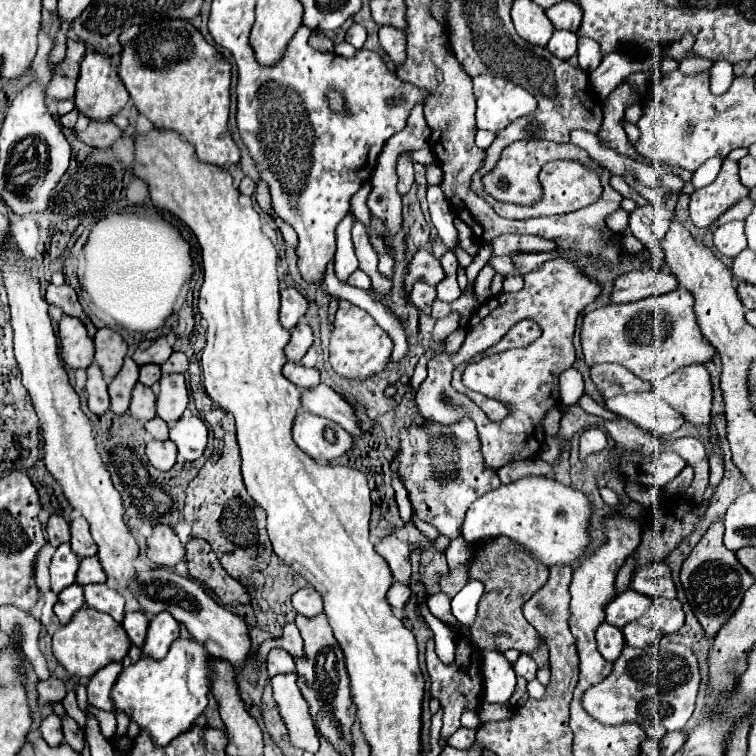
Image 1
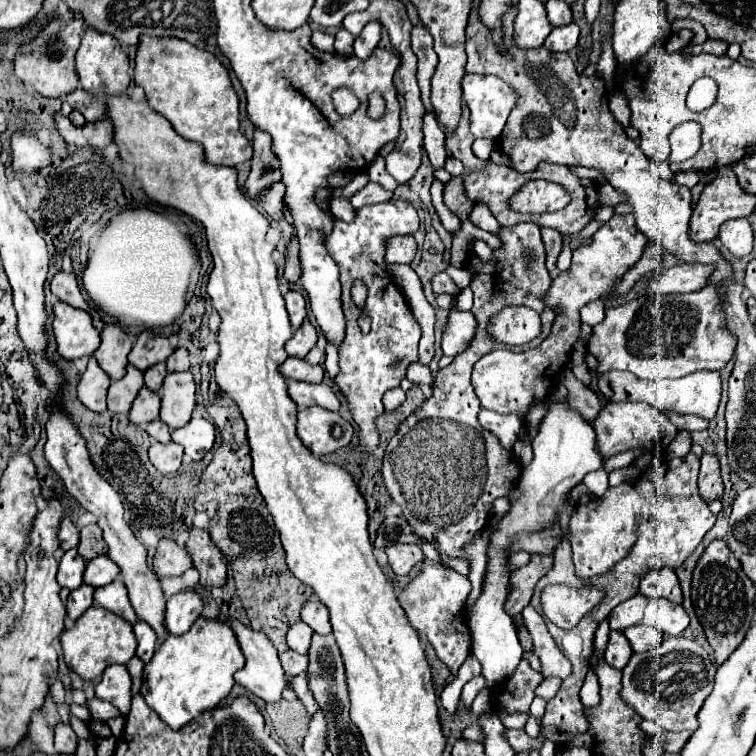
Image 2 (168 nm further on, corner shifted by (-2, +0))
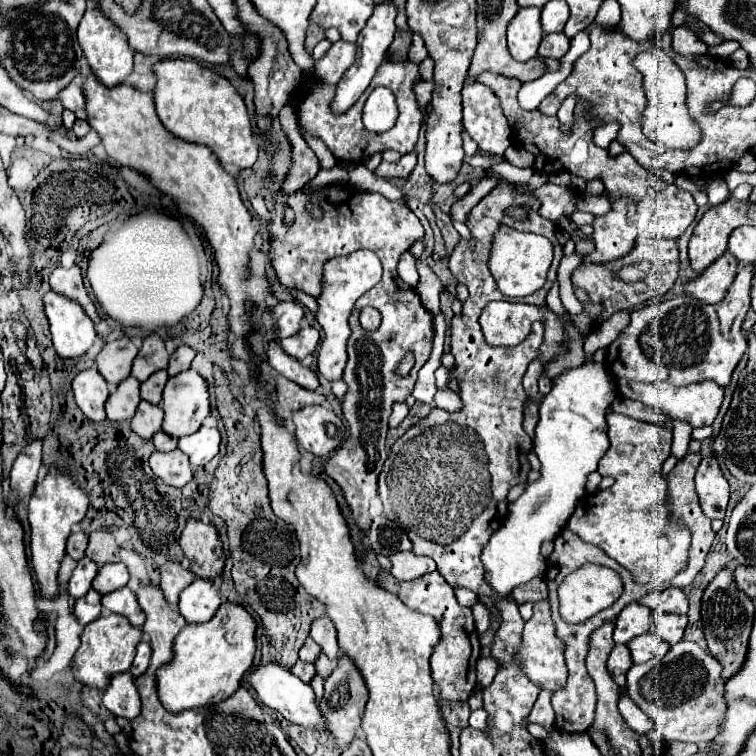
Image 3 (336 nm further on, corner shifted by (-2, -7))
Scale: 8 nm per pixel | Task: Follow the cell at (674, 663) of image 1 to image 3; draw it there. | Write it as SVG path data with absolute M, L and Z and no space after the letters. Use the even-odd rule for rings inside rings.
M681 640L665 654L663 660L633 664L627 672L627 694L653 720L655 732L667 742L695 742L707 746L725 714L721 664L695 642Z

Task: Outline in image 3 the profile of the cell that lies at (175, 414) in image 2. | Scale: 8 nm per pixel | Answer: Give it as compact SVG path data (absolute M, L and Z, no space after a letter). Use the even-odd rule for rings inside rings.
M195 370L169 378L163 392L163 410L163 432L177 438L197 432L209 416L207 382Z

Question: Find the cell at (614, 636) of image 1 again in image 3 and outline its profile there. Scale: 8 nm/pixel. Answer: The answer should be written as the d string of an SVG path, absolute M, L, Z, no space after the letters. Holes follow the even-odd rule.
M615 644L615 648L611 650L609 654L609 660L607 660L607 668L613 676L613 680L619 684L619 686L625 686L625 674L627 670L633 666L631 662L631 654L629 654L629 648L625 644Z

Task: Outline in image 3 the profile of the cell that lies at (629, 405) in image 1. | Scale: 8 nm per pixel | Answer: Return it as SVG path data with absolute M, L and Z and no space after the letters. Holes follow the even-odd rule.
M609 412L609 440L611 446L599 462L599 474L613 476L615 484L603 492L583 496L569 518L567 526L587 544L601 548L609 558L625 562L639 582L669 582L687 562L687 548L691 536L685 526L669 522L667 482L661 476L661 464L671 455L671 430L633 420L629 416Z

